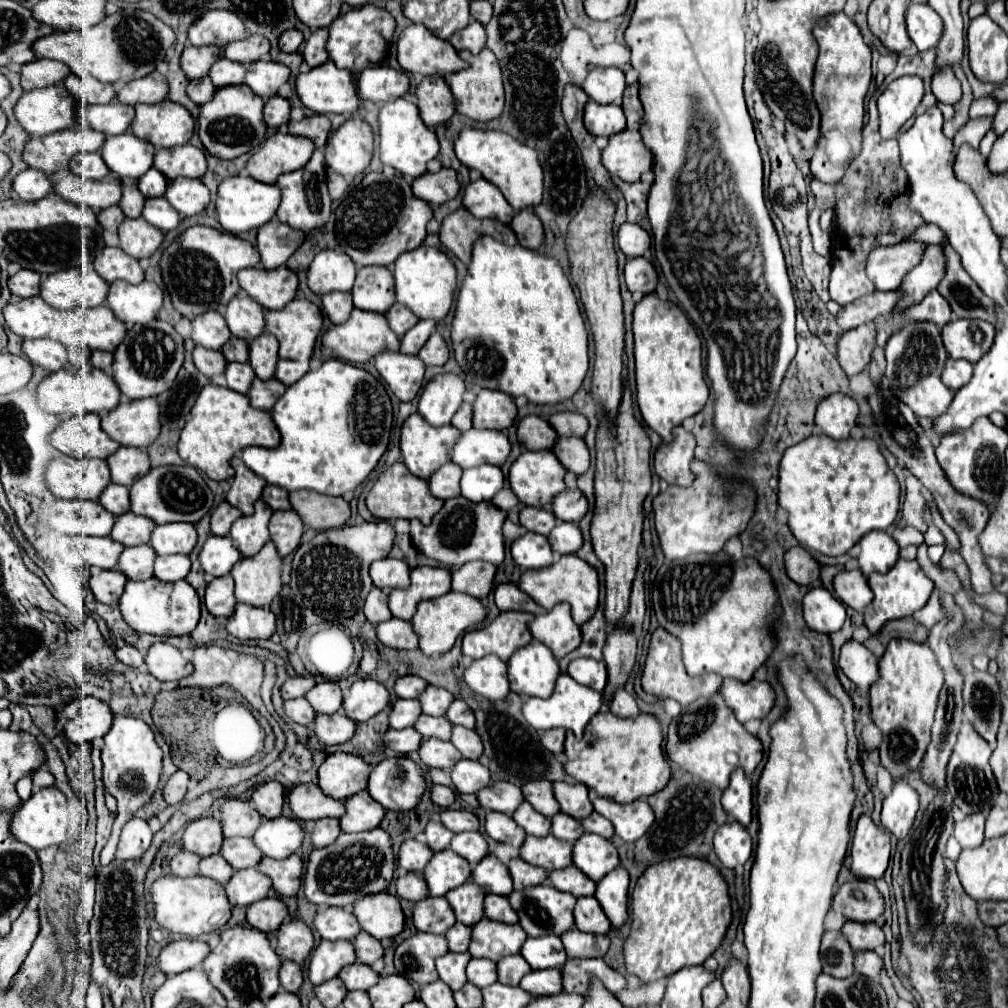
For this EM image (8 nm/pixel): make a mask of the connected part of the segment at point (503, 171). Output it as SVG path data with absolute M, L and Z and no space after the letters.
M463 128L455 140L455 154L467 168L475 168L481 172L485 180L495 184L507 202L517 210L533 206L541 202L543 196L543 170L537 160L533 148L513 140L507 132L501 130L477 130L477 128Z

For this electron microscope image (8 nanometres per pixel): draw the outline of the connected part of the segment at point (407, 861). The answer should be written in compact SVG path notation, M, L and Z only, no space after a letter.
M405 840L399 848L399 856L397 856L397 862L403 870L423 870L427 866L427 862L431 860L433 852L427 844L423 842L417 842L417 840Z

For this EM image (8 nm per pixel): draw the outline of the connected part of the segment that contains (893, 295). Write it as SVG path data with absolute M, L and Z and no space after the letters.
M873 292L857 298L855 302L843 306L835 316L835 322L841 330L853 330L861 324L871 324L875 316L895 310L899 300L897 292Z

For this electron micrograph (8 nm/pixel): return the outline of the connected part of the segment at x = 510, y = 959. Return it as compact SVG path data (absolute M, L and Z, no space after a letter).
M505 956L501 962L497 962L497 976L501 984L507 986L519 986L519 980L531 972L529 964L525 964L523 956Z

